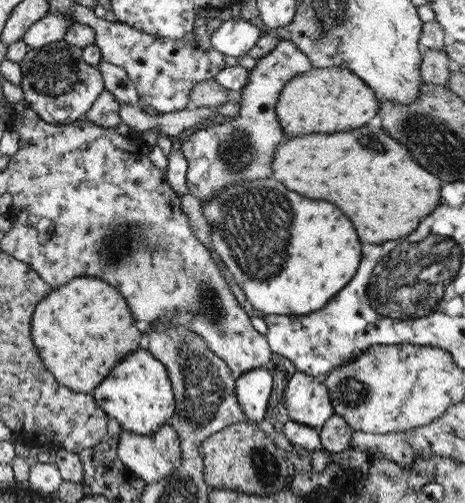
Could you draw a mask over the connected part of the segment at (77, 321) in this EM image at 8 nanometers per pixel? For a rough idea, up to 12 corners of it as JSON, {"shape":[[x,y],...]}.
{"shape":[[76,277],[29,334],[58,384],[90,393],[140,348],[122,296]]}

